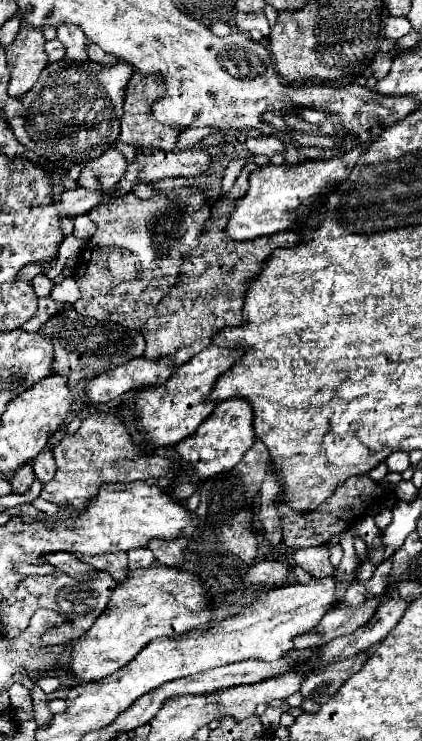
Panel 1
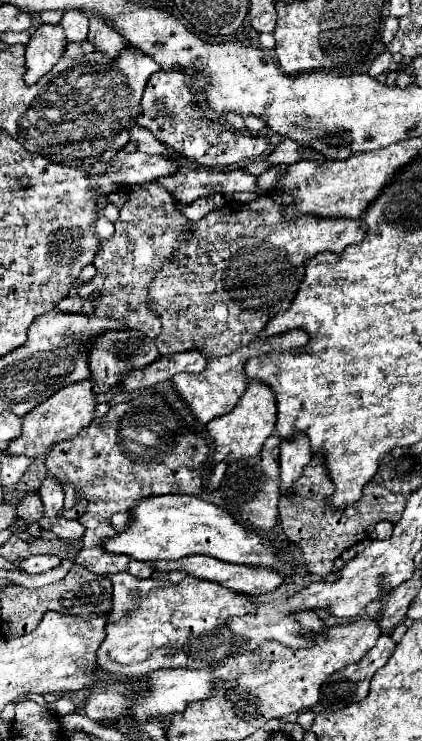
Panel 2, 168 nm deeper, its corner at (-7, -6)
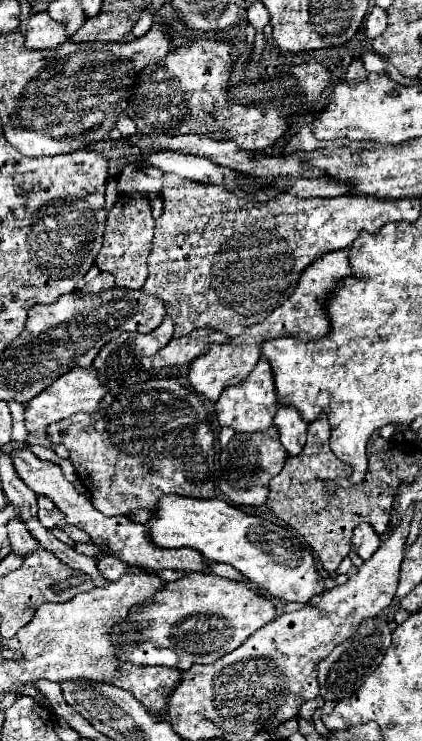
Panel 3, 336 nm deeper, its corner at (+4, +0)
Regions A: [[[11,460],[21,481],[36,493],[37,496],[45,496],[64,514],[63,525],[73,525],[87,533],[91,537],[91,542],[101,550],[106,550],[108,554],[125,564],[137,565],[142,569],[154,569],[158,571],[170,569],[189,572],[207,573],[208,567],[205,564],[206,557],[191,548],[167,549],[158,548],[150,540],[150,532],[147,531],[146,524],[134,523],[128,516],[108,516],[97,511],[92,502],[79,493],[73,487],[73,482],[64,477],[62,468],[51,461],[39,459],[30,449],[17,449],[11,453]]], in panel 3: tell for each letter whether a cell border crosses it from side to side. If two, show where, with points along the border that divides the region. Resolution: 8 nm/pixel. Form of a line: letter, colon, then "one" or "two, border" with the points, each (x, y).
A: one

